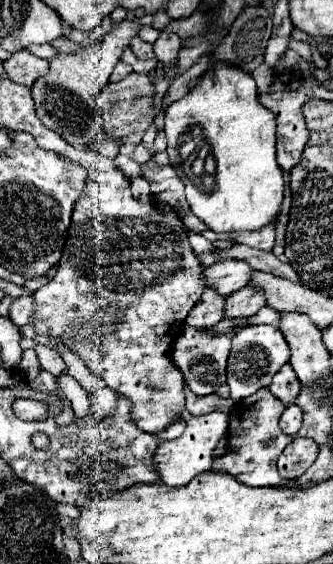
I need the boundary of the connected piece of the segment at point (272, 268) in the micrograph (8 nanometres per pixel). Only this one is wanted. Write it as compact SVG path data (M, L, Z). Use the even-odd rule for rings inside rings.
M233 244L233 248L215 250L215 258L217 258L217 260L243 260L243 262L247 262L253 270L271 272L271 274L275 274L275 276L281 276L281 278L299 282L297 272L293 272L289 264L279 262L273 252L261 252L261 250L257 250L257 248L249 248L249 246L243 246L243 244Z

